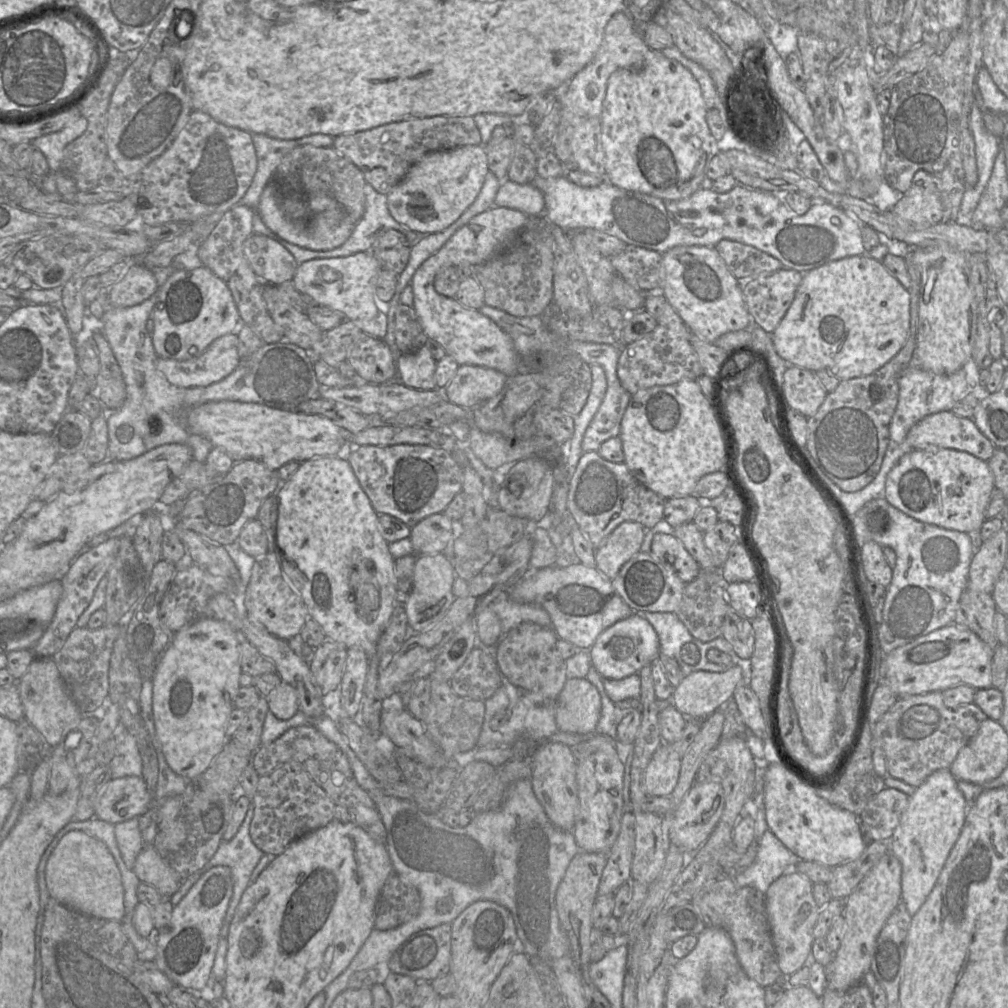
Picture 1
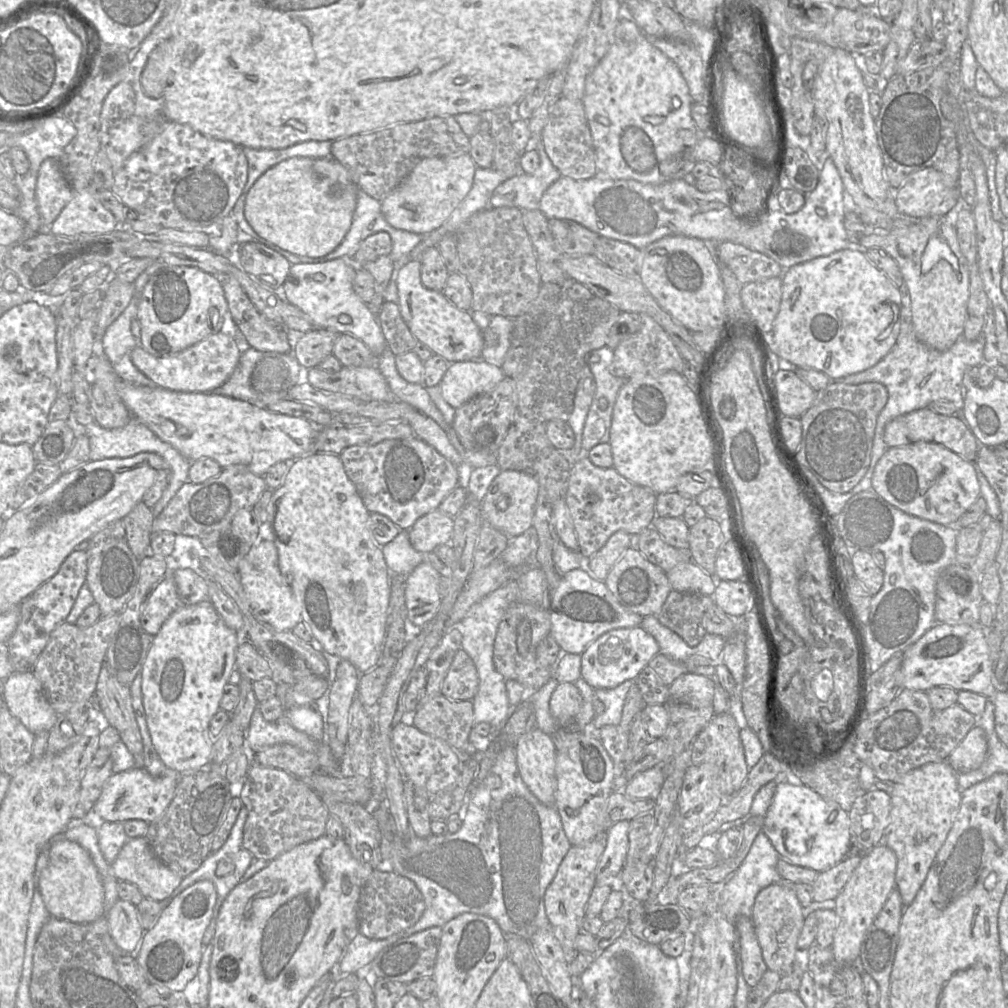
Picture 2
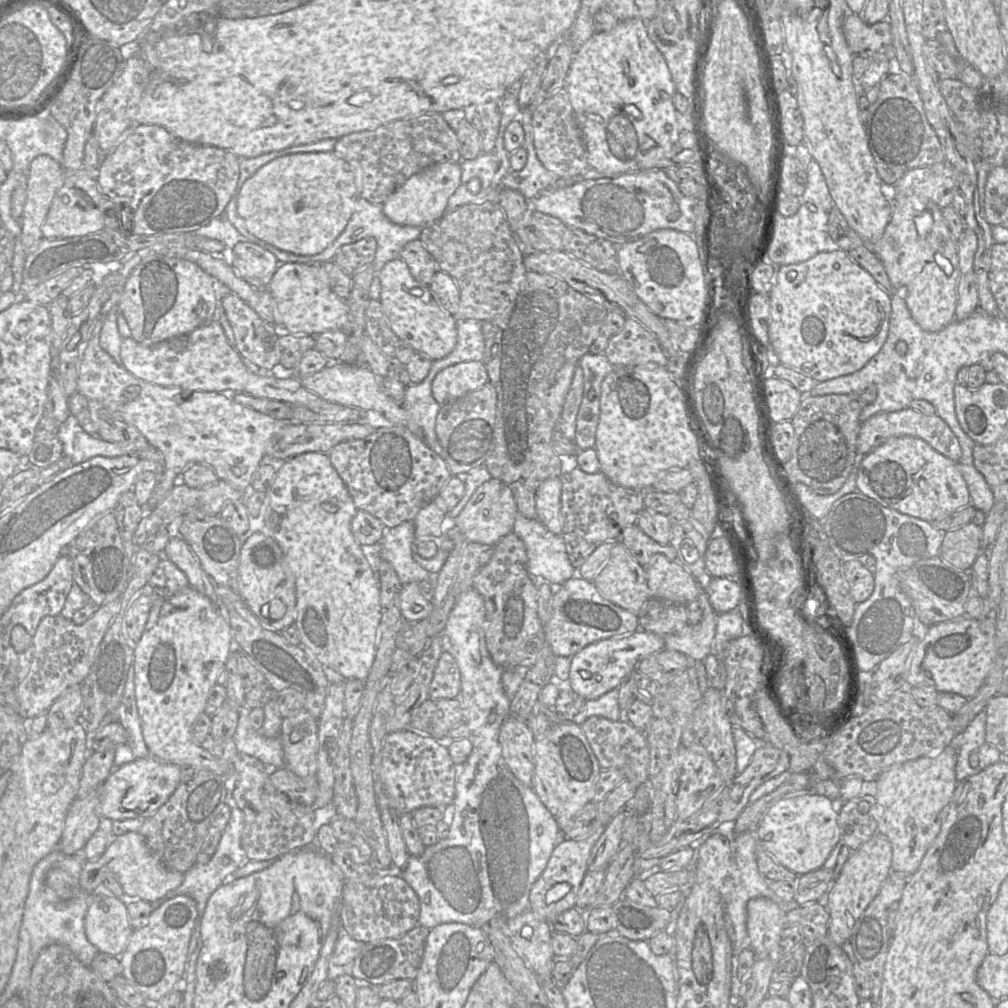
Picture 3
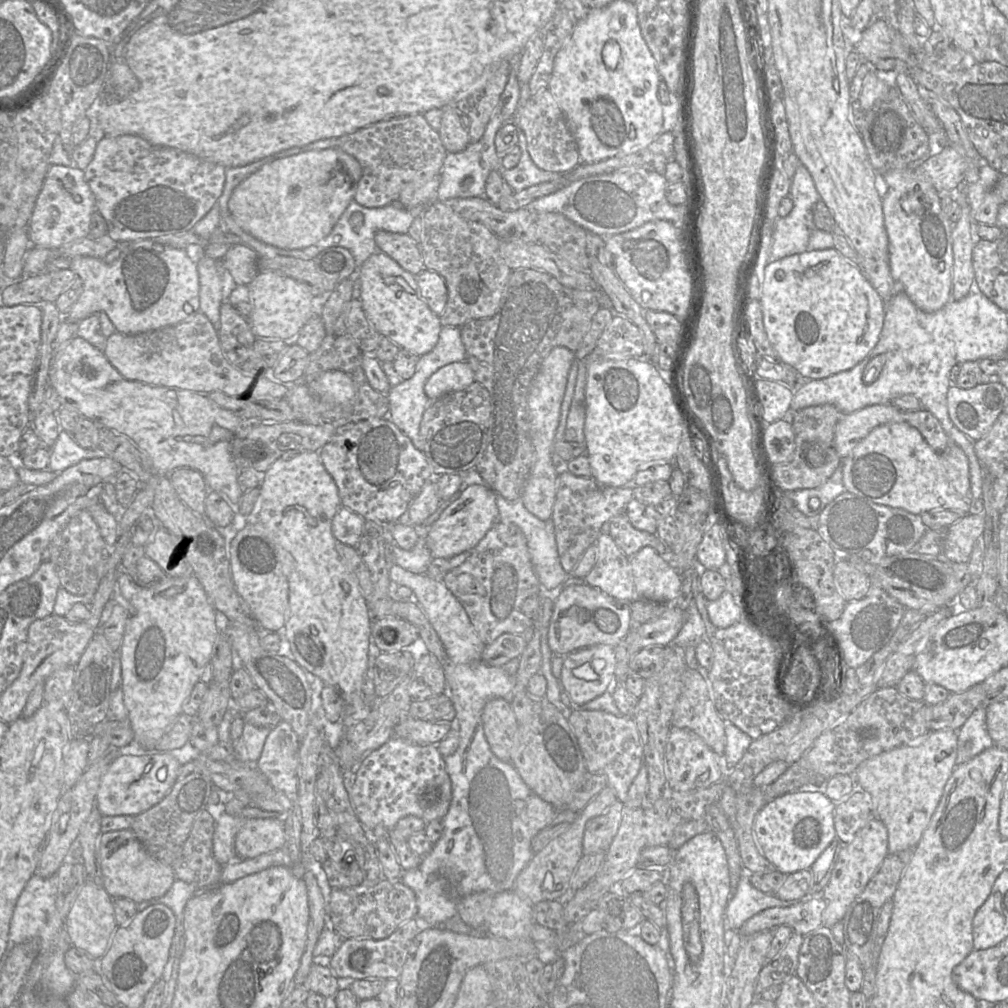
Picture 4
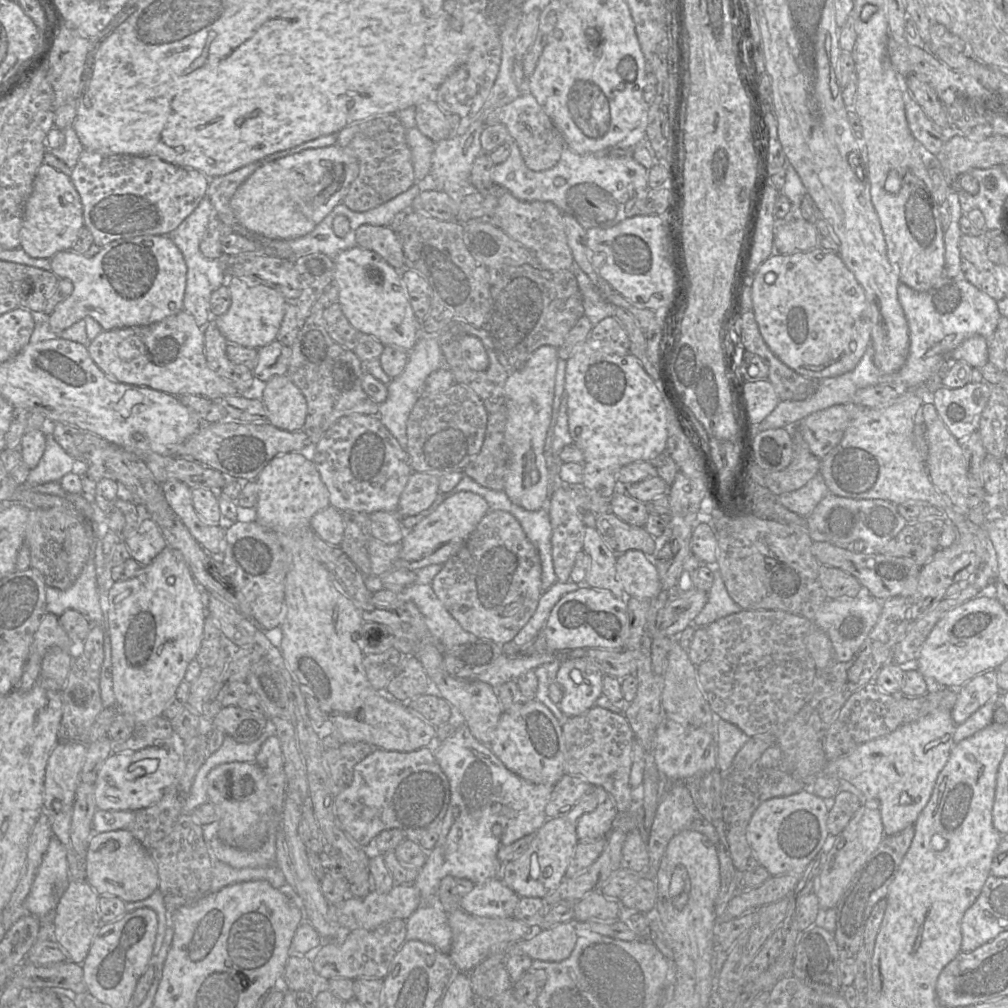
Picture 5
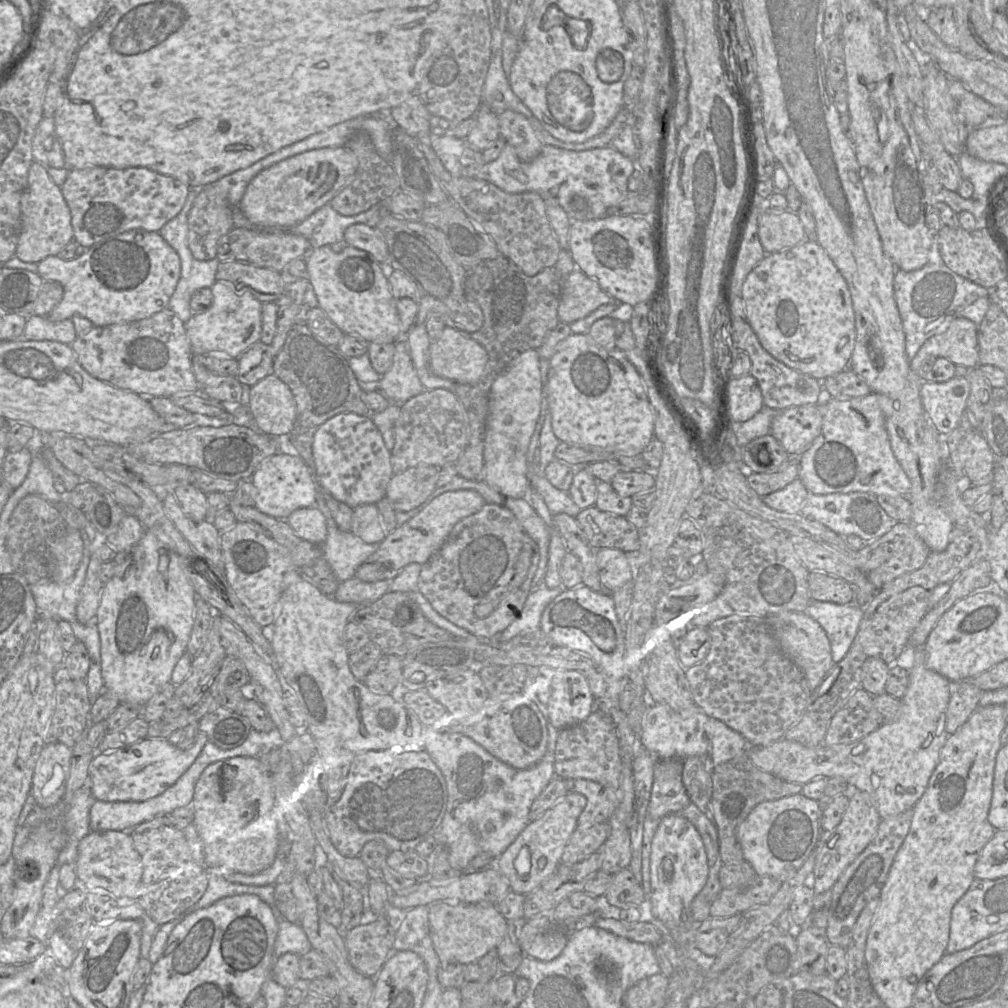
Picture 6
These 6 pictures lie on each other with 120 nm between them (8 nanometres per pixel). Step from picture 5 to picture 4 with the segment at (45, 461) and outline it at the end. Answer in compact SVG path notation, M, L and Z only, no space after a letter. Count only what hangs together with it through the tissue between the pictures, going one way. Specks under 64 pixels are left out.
M61 430L56 442L50 448L50 460L47 469L58 474L82 460L104 457L106 454L100 448L82 448L75 442L73 433Z

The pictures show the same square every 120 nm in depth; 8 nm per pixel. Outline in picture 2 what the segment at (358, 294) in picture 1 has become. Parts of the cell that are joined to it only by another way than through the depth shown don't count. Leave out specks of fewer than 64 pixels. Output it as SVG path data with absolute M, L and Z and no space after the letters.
M344 258L315 263L292 264L281 290L289 304L296 306L311 318L315 329L351 334L362 341L374 355L379 357L387 347L387 343L378 318L370 312L367 304L353 290L352 284L356 275L356 267L362 267L362 265L356 266L349 259Z

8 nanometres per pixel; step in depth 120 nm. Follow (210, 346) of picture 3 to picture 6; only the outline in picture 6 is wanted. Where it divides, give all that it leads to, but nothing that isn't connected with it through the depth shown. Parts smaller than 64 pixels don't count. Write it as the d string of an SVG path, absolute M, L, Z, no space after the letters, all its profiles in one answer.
M168 308L138 321L94 326L87 334L77 336L70 346L79 364L91 376L116 388L146 397L171 397L180 392L200 391L192 370L193 352L184 322Z

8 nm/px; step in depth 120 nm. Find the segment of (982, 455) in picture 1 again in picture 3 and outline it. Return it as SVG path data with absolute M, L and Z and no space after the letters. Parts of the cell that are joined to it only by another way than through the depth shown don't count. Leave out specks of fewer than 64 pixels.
M911 408L894 412L879 412L863 422L857 439L858 454L867 455L888 440L902 436L917 437L926 441L934 450L955 463L962 456L957 437L942 418L938 415L924 415Z

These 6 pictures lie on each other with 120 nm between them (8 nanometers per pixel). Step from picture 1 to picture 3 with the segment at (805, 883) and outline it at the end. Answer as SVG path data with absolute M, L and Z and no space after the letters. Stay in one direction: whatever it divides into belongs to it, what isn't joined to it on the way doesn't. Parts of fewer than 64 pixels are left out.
M753 898L747 905L747 932L749 947L755 953L757 959L770 959L778 961L784 954L780 952L779 941L781 933L786 927L786 912L777 903L769 898Z

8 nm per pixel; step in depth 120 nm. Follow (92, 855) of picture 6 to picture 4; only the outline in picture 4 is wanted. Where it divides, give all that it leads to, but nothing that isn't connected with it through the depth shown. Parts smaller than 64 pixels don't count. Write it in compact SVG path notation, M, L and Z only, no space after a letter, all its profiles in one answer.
M131 829L102 833L99 837L103 888L112 898L125 898L135 903L163 896L176 880L172 868L153 857Z

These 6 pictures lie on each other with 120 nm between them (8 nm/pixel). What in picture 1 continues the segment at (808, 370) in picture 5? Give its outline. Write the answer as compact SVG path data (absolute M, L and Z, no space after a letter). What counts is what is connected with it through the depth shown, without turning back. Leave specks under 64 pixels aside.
M868 254L855 255L826 263L818 268L802 274L802 281L796 291L795 298L790 308L775 331L772 333L773 343L778 355L788 363L801 368L806 368L813 372L820 370L826 371L840 380L847 380L867 376L876 372L891 359L893 359L903 348L908 339L910 330L910 293L894 276L887 271L881 261L875 260Z

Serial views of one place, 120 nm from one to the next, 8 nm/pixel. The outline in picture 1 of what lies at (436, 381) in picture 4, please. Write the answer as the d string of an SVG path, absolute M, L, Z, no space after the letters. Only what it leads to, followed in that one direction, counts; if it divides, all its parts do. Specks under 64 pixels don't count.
M462 365L445 388L448 402L461 407L475 408L499 394L509 377L495 369Z

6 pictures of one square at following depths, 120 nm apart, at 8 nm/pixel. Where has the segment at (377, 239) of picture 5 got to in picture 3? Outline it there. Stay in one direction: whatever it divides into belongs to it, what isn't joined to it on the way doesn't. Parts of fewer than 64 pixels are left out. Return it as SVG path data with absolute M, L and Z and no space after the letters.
M419 239L406 243L399 257L406 262L411 275L422 284L429 285L438 271L435 258Z

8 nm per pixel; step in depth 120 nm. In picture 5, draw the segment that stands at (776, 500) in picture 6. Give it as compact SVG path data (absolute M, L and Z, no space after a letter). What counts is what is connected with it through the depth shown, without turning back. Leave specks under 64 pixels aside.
M818 473L802 488L779 495L778 501L788 510L806 518L828 494L830 491L824 478Z

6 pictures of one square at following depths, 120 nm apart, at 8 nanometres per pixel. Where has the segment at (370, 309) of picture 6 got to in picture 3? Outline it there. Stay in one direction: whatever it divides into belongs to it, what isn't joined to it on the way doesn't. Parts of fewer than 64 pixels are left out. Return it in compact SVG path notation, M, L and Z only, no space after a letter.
M401 258L387 262L376 276L381 283L379 301L395 335L432 361L450 354L457 342L457 321L453 315L442 309L428 285L418 282Z

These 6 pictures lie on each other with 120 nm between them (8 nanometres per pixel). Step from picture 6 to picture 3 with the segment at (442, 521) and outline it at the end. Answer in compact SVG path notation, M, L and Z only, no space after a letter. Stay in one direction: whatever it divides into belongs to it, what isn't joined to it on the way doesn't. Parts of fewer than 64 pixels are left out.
M492 478L475 490L453 522L469 542L494 546L504 536L512 532L517 513L511 489L500 480Z

